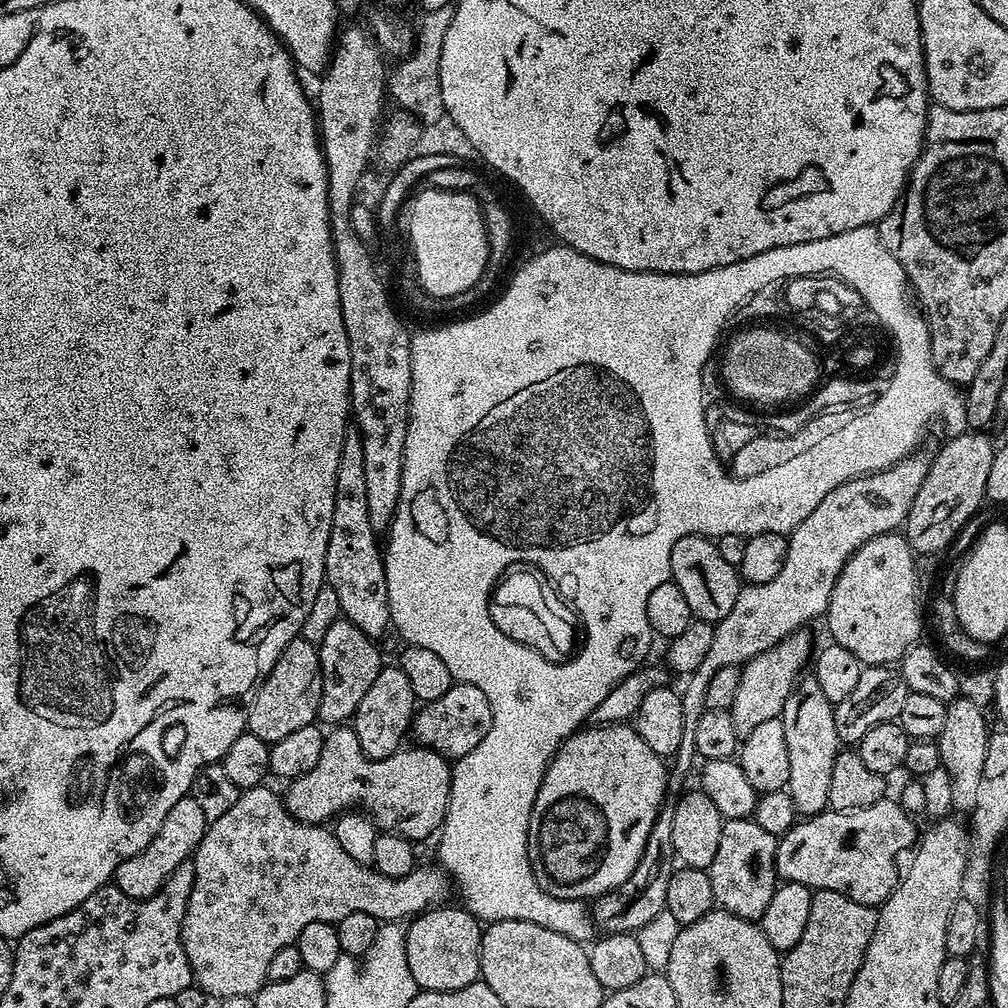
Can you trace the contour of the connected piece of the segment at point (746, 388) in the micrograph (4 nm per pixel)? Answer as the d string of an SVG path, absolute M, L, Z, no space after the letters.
M749 325L736 332L722 358L722 376L732 393L750 402L778 404L807 397L817 387L818 376L822 374L819 360L787 331L768 325Z

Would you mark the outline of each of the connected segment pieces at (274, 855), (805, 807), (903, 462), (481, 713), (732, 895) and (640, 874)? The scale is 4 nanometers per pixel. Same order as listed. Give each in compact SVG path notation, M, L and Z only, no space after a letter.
M268 786L243 789L238 802L234 802L234 806L230 806L230 810L226 810L226 814L222 814L222 818L209 823L202 842L196 848L191 861L194 866L194 886L190 890L190 898L186 906L180 937L182 938L182 946L186 950L186 958L192 967L193 981L212 998L226 996L255 997L256 993L264 987L268 980L270 961L274 959L274 954L278 954L278 950L282 950L282 946L295 944L298 934L302 934L302 930L305 926L310 926L310 922L335 924L337 920L346 918L346 914L358 914L359 912L370 914L374 919L381 922L404 922L409 918L419 916L422 912L427 912L433 906L439 905L443 901L440 899L448 892L448 884L450 888L449 877L444 869L439 866L433 866L433 868L417 866L412 869L410 874L405 876L387 876L376 871L375 867L354 862L354 858L350 858L350 854L346 854L346 850L342 850L342 846L338 846L335 831L319 824L307 824L296 818L294 814L290 814L290 810L286 810L281 793L279 791L271 792Z
M811 674L796 681L796 689L792 691L786 702L782 719L786 730L786 751L790 754L790 778L786 791L790 794L801 817L816 816L828 808L830 774L834 774L836 753L841 751L842 745L838 738L838 730L834 730L834 706L828 701L826 694L822 694L818 682Z
M924 451L911 452L886 470L855 476L830 490L830 494L826 494L826 498L822 498L822 502L818 502L813 512L788 536L786 562L782 562L778 575L765 584L741 587L730 614L715 621L714 642L710 642L710 651L702 666L687 677L688 685L682 688L684 733L682 746L678 746L674 757L678 771L690 771L692 760L697 759L698 718L706 711L704 695L706 686L710 686L710 678L714 678L722 666L743 666L750 658L770 650L790 634L807 629L811 620L819 616L821 619L827 613L834 582L838 582L838 574L842 574L848 559L866 542L895 533L910 514L910 506L914 506L914 498L932 465L933 453Z
M456 682L450 691L442 694L442 698L427 701L417 711L412 717L410 732L413 737L416 735L417 745L434 748L449 761L455 762L470 754L470 750L474 750L474 746L486 738L486 730L490 730L491 721L492 707L486 694L482 694L478 686Z
M755 819L724 821L718 854L714 854L714 862L706 869L710 886L714 886L716 904L723 911L738 918L759 921L766 906L770 906L770 898L774 898L774 890L778 886L776 842L777 837L766 834Z
M672 798L665 799L658 818L650 830L646 850L642 850L642 858L638 862L638 866L634 866L634 874L630 874L630 878L626 878L626 882L622 882L622 886L618 886L612 892L607 892L606 895L599 897L591 905L593 925L601 933L639 933L640 928L646 926L646 922L650 922L658 913L665 911L666 886L670 886L670 878L674 871L675 809L676 800Z

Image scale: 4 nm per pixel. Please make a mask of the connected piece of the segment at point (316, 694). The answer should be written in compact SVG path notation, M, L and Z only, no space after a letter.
M297 638L278 654L274 670L260 683L252 707L248 709L247 731L269 742L286 738L286 734L302 730L302 726L317 723L318 702L322 702L320 650L317 645Z

